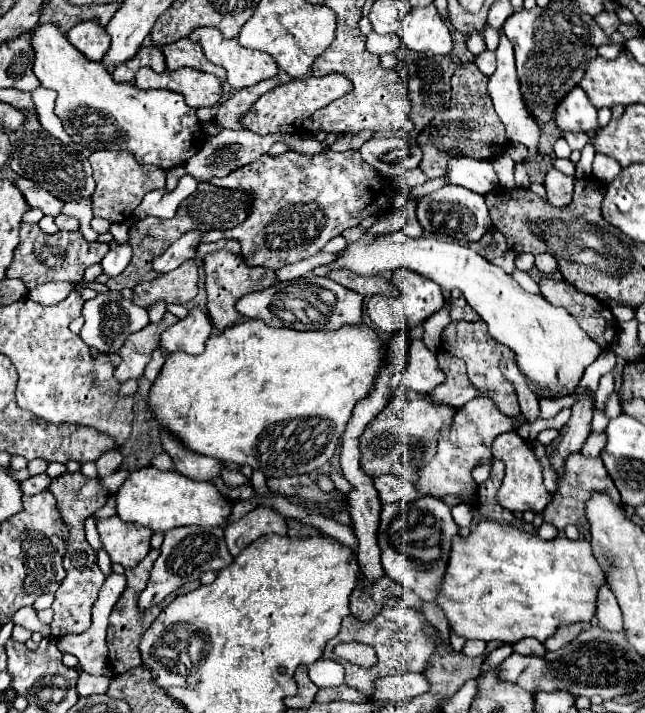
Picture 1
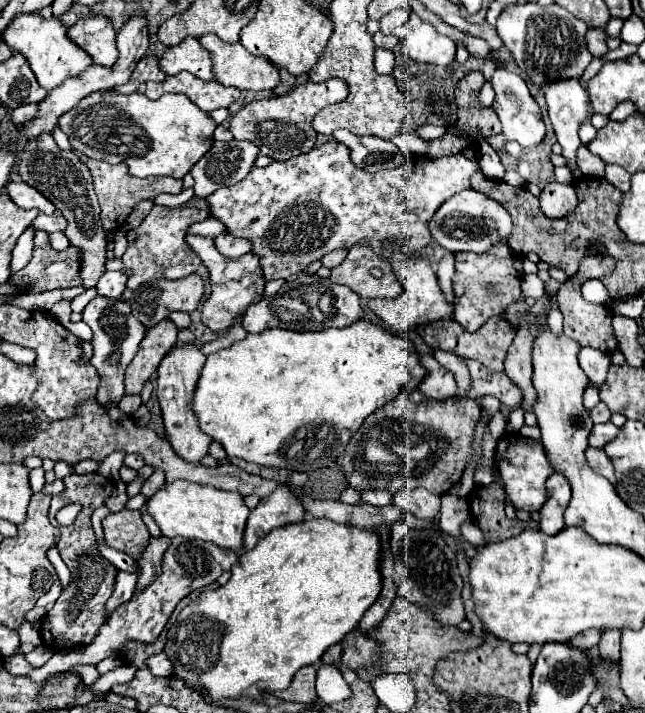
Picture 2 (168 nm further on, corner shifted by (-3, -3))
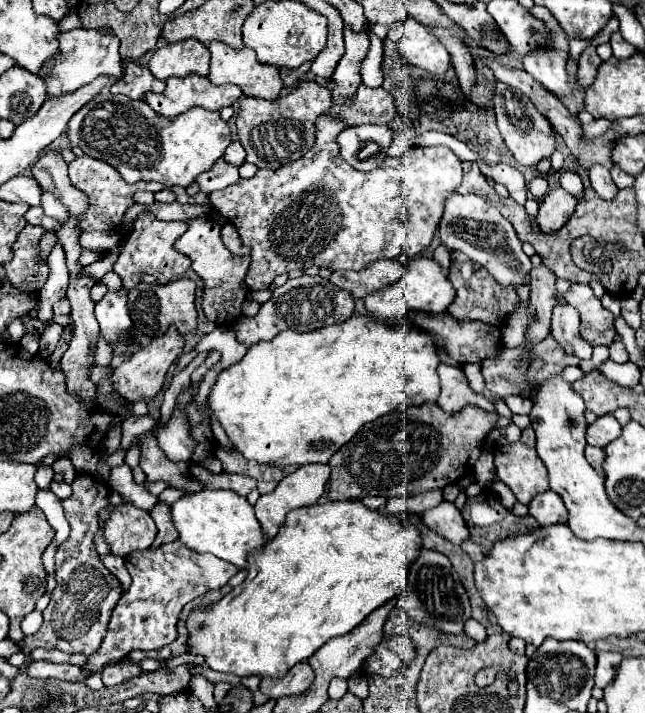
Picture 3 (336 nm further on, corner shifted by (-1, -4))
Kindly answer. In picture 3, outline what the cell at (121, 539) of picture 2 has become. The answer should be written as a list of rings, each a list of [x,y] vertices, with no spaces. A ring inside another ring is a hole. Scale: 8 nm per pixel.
[[[121,503],[105,521],[103,535],[113,555],[127,557],[133,551],[149,549],[157,535],[157,527],[147,511],[131,503]]]

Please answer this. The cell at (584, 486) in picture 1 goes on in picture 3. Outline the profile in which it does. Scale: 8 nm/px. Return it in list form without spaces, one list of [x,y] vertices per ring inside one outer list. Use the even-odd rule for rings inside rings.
[[[587,445],[585,447],[585,457],[587,457],[587,461],[591,463],[591,467],[595,469],[595,471],[599,471],[599,475],[603,475],[605,471],[603,471],[603,459],[605,459],[605,451],[601,449],[601,447],[593,447],[593,445]]]

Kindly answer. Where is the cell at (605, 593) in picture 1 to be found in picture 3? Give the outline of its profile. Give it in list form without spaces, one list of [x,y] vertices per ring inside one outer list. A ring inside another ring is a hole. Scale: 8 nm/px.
[[[599,651],[597,653],[597,671],[595,671],[595,685],[605,689],[607,683],[611,683],[613,675],[615,675],[615,667],[619,665],[619,659],[623,659],[623,655],[619,655],[617,651]]]

